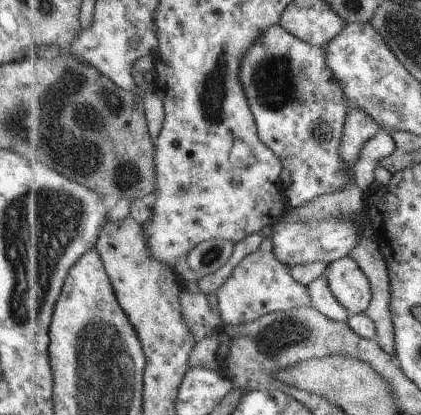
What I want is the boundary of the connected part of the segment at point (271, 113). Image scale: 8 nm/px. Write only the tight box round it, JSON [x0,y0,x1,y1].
[240,25,352,206]

